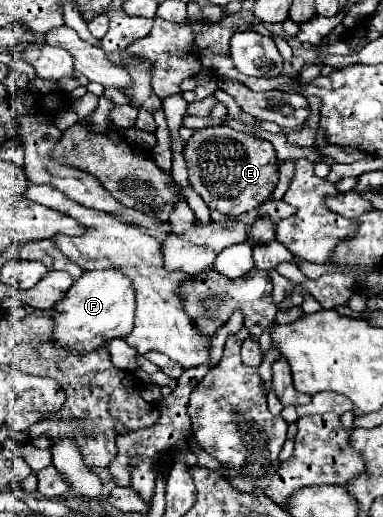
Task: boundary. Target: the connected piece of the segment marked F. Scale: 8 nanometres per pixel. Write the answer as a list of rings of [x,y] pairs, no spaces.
[[[100,269],[100,271],[86,271],[64,295],[64,301],[56,303],[54,307],[54,341],[68,349],[92,351],[104,345],[108,339],[126,337],[134,325],[134,311],[136,311],[136,291],[132,289],[132,279],[124,277],[120,269]]]

